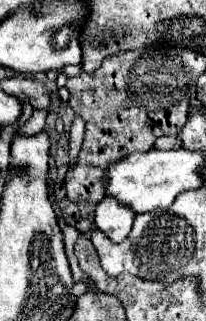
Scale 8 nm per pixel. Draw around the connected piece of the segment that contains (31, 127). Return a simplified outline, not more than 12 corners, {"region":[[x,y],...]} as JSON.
{"region":[[33,109],[19,135],[36,135],[44,129],[48,112]]}

